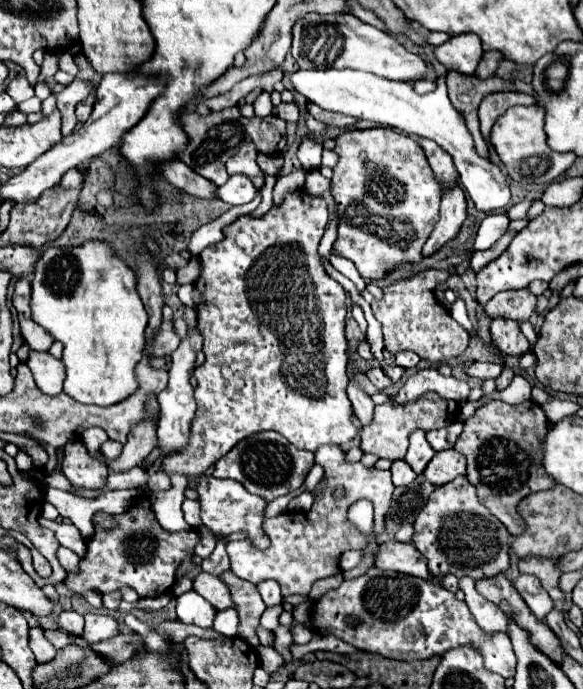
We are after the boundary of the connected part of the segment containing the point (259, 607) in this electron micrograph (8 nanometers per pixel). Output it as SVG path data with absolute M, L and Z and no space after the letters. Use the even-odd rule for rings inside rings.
M223 572L221 580L227 582L231 596L235 600L235 608L239 612L241 618L241 626L239 626L239 634L245 642L249 642L253 648L259 646L259 640L255 636L255 628L259 626L259 618L265 612L265 604L257 592L257 586L237 578L233 572Z

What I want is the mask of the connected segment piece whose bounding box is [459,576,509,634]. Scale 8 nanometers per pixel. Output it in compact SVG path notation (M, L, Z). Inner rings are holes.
M465 576L459 580L459 584L461 584L461 590L465 592L465 602L467 602L475 622L479 624L479 628L483 628L483 632L487 632L487 634L495 634L495 632L507 634L509 618L493 602L489 602L481 594L477 594L475 582Z

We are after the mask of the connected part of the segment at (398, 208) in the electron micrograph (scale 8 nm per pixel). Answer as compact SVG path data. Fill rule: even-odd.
M370 128L339 134L333 150L339 156L331 178L331 194L339 214L333 252L351 260L365 280L383 280L399 264L417 264L421 248L439 220L441 202L441 186L421 146L407 134ZM381 172L389 176L377 176Z

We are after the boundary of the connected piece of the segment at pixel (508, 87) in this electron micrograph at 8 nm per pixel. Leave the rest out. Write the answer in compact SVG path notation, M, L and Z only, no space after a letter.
M449 72L445 82L449 88L449 100L465 116L467 128L475 140L475 148L483 158L487 158L487 146L485 146L485 140L479 132L479 122L475 120L475 110L479 108L479 102L491 92L519 91L534 94L531 84L521 80L503 80L497 76L491 76L487 80L479 80L475 76L461 76L459 72Z

